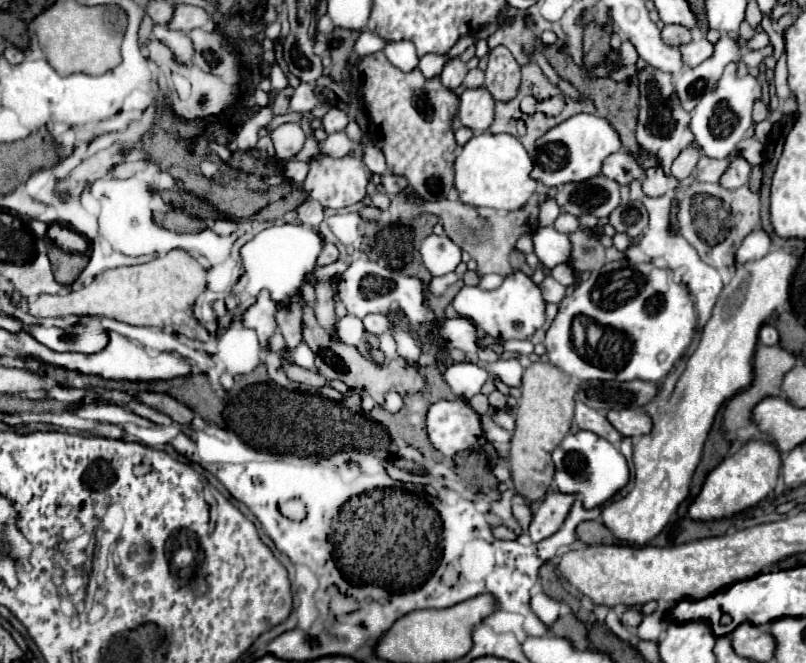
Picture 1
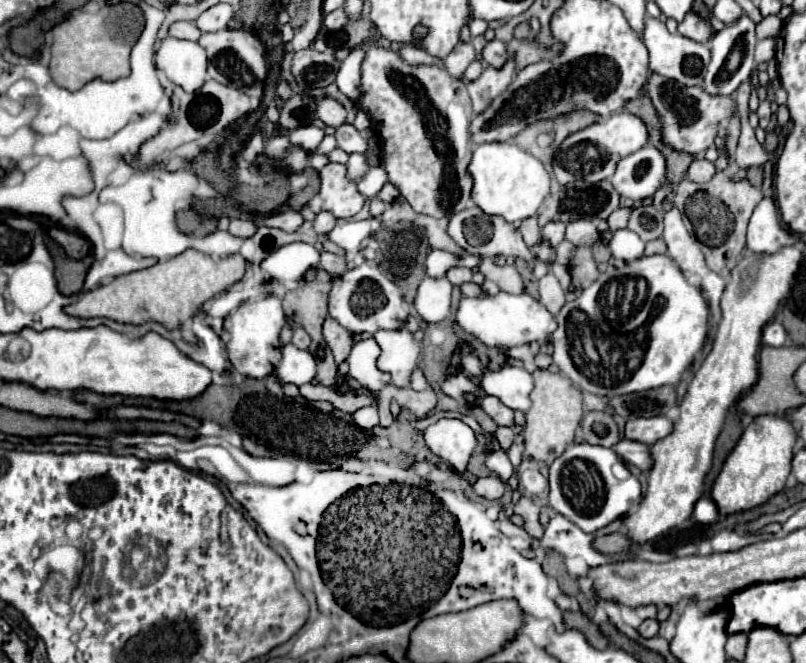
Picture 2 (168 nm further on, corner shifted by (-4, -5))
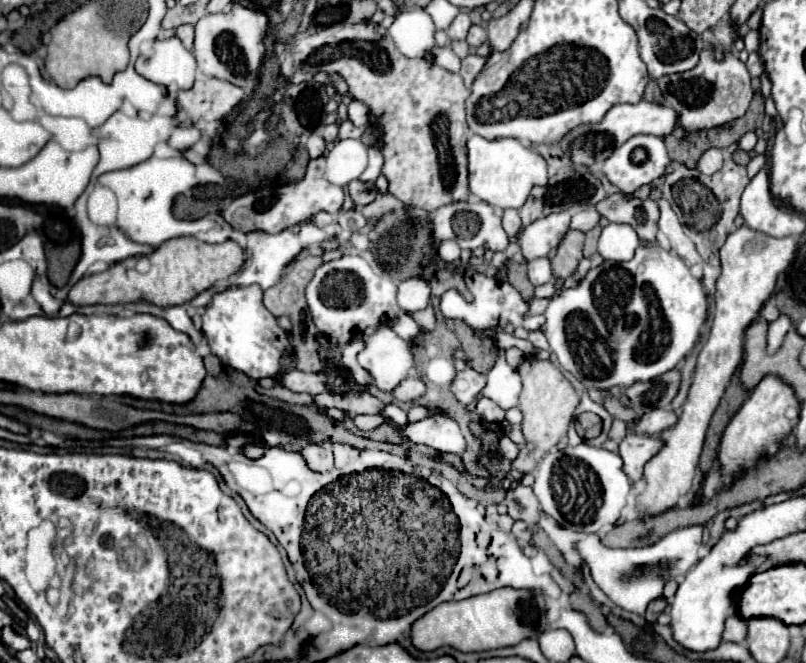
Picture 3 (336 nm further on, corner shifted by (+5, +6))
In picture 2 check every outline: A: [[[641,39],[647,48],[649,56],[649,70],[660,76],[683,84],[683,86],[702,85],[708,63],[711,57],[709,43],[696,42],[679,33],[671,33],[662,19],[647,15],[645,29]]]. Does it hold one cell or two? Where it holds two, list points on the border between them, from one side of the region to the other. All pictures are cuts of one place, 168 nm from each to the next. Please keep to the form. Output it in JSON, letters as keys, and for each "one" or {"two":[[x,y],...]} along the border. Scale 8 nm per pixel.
{"A":"one"}

